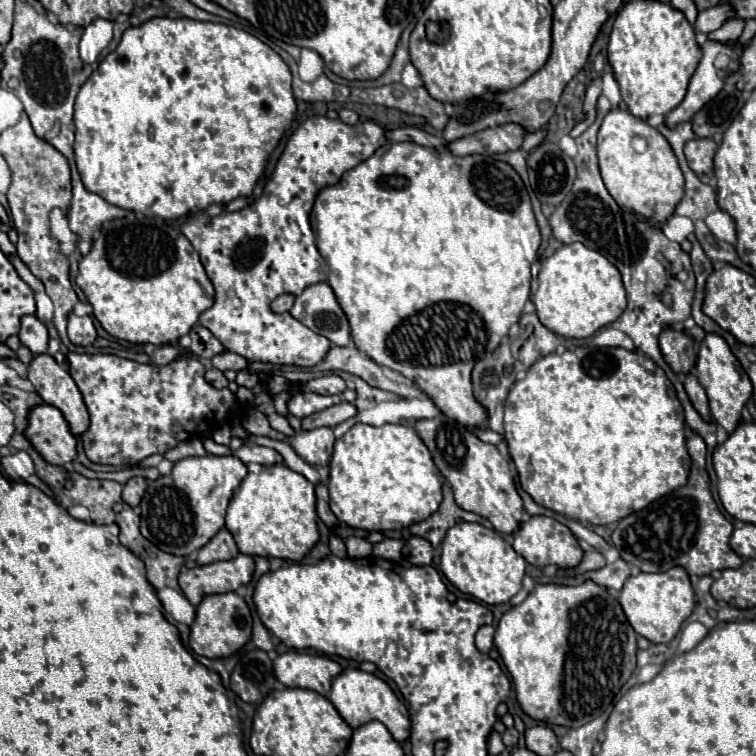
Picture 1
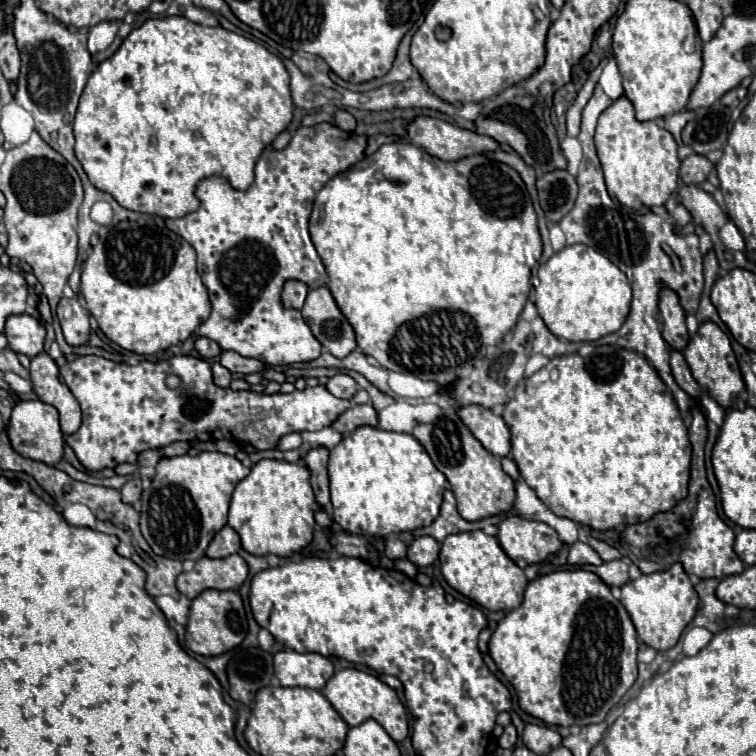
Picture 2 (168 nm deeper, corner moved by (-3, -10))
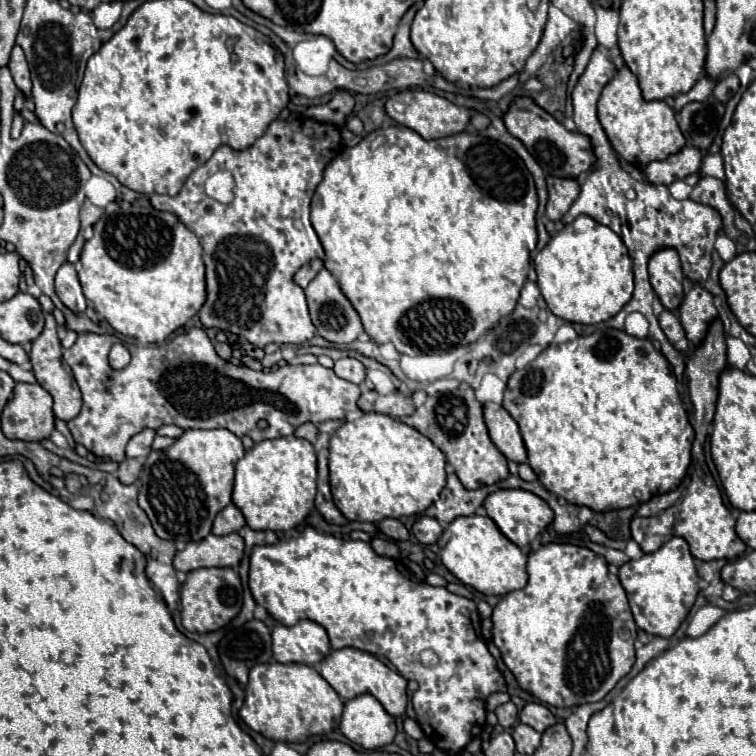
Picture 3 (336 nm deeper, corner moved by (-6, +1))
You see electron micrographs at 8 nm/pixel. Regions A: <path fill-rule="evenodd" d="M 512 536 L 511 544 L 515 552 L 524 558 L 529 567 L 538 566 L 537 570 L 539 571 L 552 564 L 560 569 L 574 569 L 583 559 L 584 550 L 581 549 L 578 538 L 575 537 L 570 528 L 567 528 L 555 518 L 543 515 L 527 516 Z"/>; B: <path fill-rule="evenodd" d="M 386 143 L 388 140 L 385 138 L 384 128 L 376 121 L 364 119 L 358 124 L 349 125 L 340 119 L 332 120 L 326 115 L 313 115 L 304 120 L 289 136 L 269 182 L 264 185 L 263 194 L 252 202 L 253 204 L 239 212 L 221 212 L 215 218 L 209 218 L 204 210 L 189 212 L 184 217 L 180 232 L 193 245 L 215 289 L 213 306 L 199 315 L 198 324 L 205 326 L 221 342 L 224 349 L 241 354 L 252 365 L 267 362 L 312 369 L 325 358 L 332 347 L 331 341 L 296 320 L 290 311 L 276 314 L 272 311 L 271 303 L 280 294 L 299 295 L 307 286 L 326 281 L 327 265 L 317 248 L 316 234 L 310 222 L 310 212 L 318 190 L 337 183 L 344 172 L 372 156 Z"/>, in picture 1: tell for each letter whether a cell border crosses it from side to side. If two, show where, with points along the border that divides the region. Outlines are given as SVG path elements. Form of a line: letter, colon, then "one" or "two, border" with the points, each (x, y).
A: one
B: one

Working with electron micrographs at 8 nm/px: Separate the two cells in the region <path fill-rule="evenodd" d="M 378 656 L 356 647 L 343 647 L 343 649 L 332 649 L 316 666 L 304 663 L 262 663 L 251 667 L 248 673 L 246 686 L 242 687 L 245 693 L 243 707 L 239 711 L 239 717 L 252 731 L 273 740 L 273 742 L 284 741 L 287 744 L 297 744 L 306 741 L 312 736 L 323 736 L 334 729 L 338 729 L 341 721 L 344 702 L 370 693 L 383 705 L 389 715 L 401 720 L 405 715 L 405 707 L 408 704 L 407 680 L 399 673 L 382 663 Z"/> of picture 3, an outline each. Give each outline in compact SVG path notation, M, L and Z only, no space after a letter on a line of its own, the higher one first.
M356 647L332 649L329 655L323 658L319 665L316 665L316 669L319 670L325 681L335 689L343 702L353 699L357 695L370 693L383 705L389 715L401 720L405 715L405 707L408 704L407 680L401 677L393 667L382 663L377 657Z
M262 663L251 667L246 686L243 707L239 717L252 731L273 740L297 744L312 736L323 736L338 729L344 702L325 681L316 666L304 663Z

